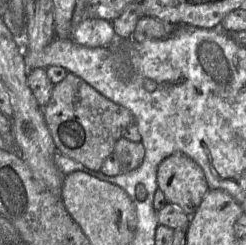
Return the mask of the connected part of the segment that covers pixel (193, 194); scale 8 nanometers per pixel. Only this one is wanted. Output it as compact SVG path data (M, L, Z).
M181 153L166 157L158 166L157 185L168 204L191 216L210 190L202 169Z

